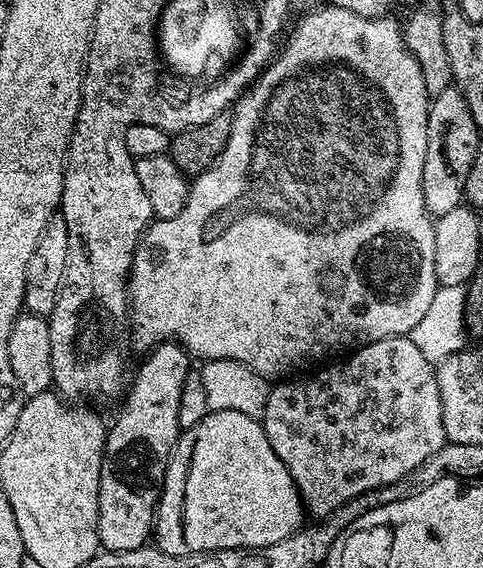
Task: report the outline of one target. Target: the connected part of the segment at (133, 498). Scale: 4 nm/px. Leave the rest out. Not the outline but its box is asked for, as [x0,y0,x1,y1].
[97,340,193,552]

